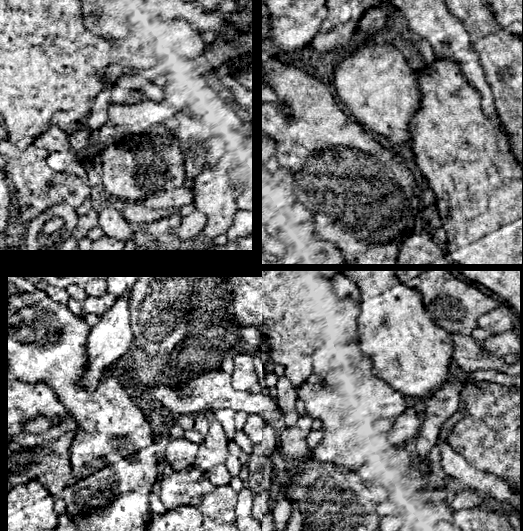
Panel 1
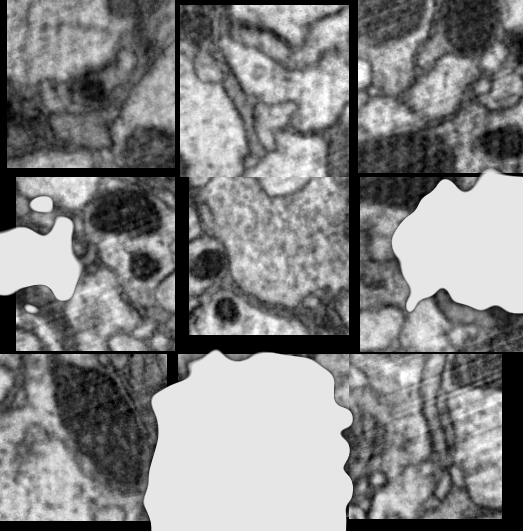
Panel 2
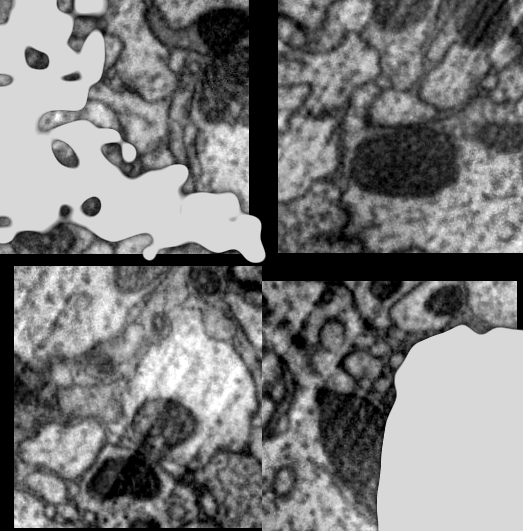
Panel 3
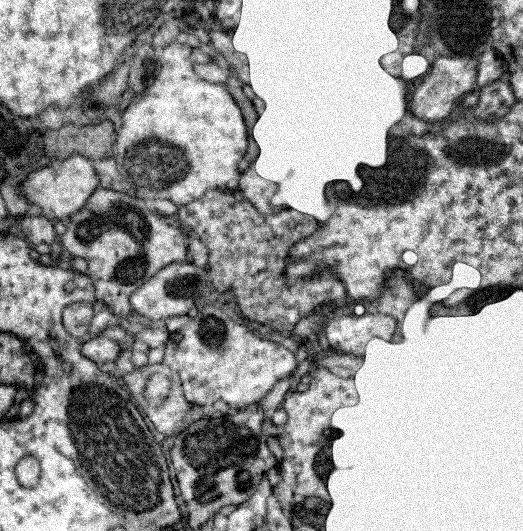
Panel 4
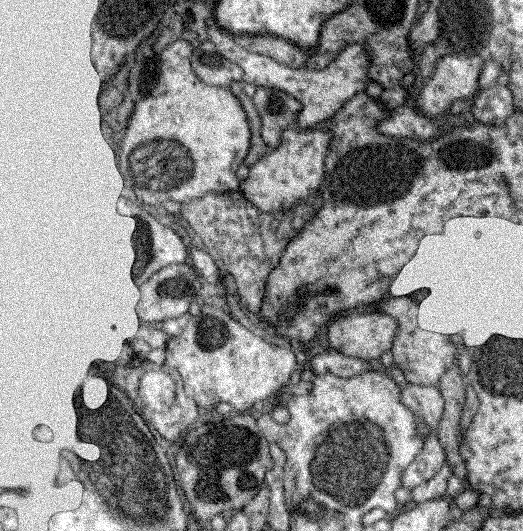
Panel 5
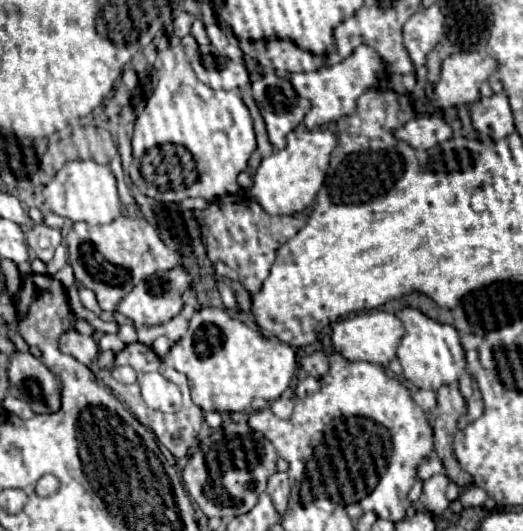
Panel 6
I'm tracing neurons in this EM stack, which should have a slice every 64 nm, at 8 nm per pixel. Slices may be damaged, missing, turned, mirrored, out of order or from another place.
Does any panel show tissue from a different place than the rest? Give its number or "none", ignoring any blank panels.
1

